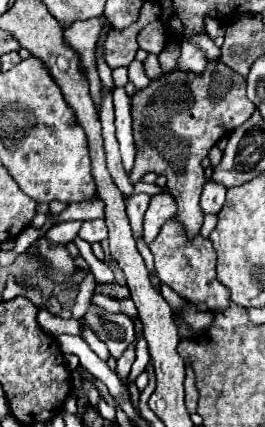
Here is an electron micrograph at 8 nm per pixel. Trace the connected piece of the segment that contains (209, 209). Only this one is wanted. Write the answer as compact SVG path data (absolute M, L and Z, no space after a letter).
M208 180L206 186L204 186L204 192L202 192L202 198L200 198L202 210L204 210L206 214L220 212L220 210L222 210L222 204L224 204L224 196L226 196L226 188L220 186L218 182Z

